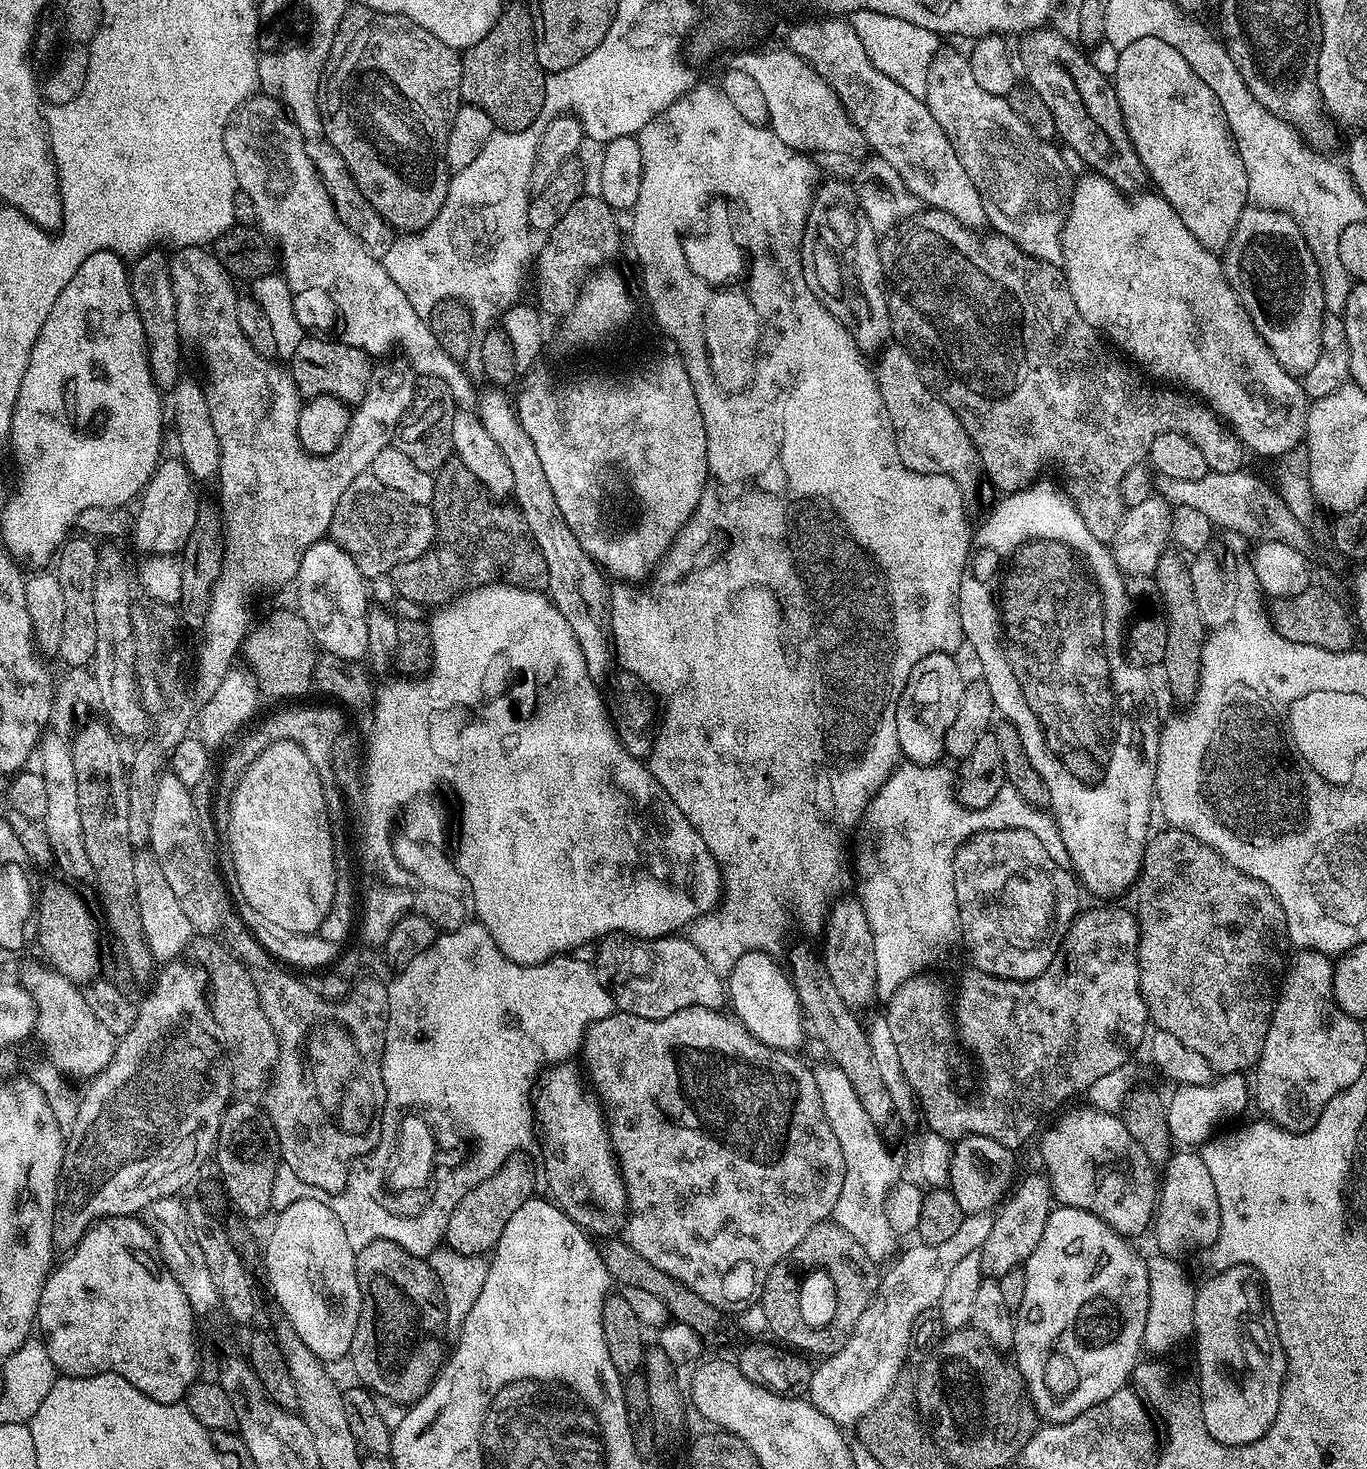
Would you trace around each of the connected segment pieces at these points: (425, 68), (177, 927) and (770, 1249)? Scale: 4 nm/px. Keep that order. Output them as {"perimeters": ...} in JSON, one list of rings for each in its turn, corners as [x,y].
{"perimeters":[[[[352,6],[344,13],[344,20],[336,31],[330,57],[330,76],[331,72],[332,84],[323,85],[320,101],[323,107],[324,124],[327,125],[331,135],[328,144],[334,146],[334,150],[338,150],[342,154],[342,162],[346,162],[352,175],[352,181],[358,186],[358,190],[364,195],[366,202],[370,202],[370,206],[376,208],[376,213],[384,219],[389,228],[400,234],[415,234],[423,231],[424,228],[430,226],[430,222],[434,222],[438,210],[442,210],[442,202],[446,202],[448,193],[450,169],[446,162],[446,138],[450,134],[450,126],[454,126],[454,114],[458,114],[462,103],[460,98],[461,53],[455,48],[446,46],[446,42],[442,42],[442,38],[434,38],[434,34],[430,34],[430,30],[422,30],[422,26],[410,22],[410,18],[376,12],[372,8]]],[[[144,850],[139,853],[134,862],[134,890],[138,902],[138,914],[142,920],[144,941],[148,943],[148,949],[153,961],[167,962],[179,957],[180,952],[189,947],[194,939],[194,933],[190,921],[178,903],[174,889],[166,883],[166,874],[162,874],[162,866],[152,857],[151,851]]],[[[687,1008],[686,1010],[678,1010],[666,1018],[638,1018],[638,1014],[616,1010],[613,1011],[611,1016],[602,1018],[585,1031],[582,1057],[584,1056],[589,1068],[592,1070],[592,1076],[596,1079],[597,1084],[595,1084],[595,1087],[598,1089],[599,1095],[606,1101],[610,1112],[610,1107],[612,1107],[612,1112],[616,1115],[616,1124],[614,1120],[614,1127],[611,1129],[610,1135],[620,1162],[620,1170],[624,1174],[624,1184],[628,1190],[630,1215],[626,1221],[626,1233],[628,1232],[626,1243],[634,1250],[638,1250],[638,1254],[642,1254],[642,1258],[649,1260],[653,1266],[658,1266],[658,1270],[666,1270],[666,1274],[670,1274],[670,1278],[690,1286],[690,1290],[694,1290],[694,1294],[698,1294],[698,1298],[706,1298],[706,1302],[710,1302],[710,1306],[719,1308],[721,1313],[736,1312],[736,1314],[743,1314],[752,1305],[759,1304],[760,1295],[766,1286],[766,1278],[770,1274],[770,1270],[774,1270],[776,1264],[787,1261],[789,1259],[787,1256],[799,1249],[802,1238],[806,1238],[806,1234],[810,1234],[810,1230],[814,1226],[825,1223],[831,1217],[834,1206],[838,1202],[838,1194],[842,1194],[842,1181],[846,1179],[846,1158],[842,1158],[842,1146],[838,1146],[838,1138],[834,1138],[834,1130],[830,1130],[826,1110],[822,1108],[822,1098],[818,1094],[815,1071],[811,1067],[808,1069],[807,1066],[809,1067],[809,1065],[803,1059],[800,1061],[799,1055],[793,1054],[791,1051],[774,1049],[764,1045],[758,1038],[748,1032],[746,1026],[741,1024],[736,1016],[732,1014],[723,1016],[724,1014],[723,1011],[715,1008]]]]}

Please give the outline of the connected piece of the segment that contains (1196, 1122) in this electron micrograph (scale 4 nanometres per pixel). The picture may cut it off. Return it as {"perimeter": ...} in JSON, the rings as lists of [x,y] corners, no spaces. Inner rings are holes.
{"perimeter":[[[1243,1072],[1217,1075],[1206,1084],[1176,1086],[1171,1089],[1172,1097],[1167,1097],[1164,1117],[1168,1123],[1168,1133],[1180,1146],[1200,1146],[1212,1139],[1219,1124],[1240,1116],[1250,1108],[1250,1080]],[[1216,1128],[1216,1129],[1215,1129]],[[1196,1144],[1196,1145],[1192,1145]]]}

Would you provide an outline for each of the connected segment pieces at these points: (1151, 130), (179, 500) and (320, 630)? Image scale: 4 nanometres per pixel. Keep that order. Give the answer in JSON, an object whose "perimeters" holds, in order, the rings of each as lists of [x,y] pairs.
{"perimeters":[[[[1140,38],[1130,42],[1130,46],[1119,53],[1114,75],[1116,97],[1130,134],[1130,142],[1134,142],[1138,158],[1142,158],[1149,181],[1153,185],[1156,183],[1155,191],[1166,202],[1170,202],[1178,218],[1182,218],[1186,230],[1190,230],[1190,234],[1194,234],[1194,238],[1198,238],[1206,250],[1223,253],[1234,234],[1234,226],[1238,226],[1238,218],[1242,218],[1250,201],[1246,166],[1242,166],[1242,158],[1228,129],[1226,114],[1222,114],[1222,106],[1218,98],[1214,98],[1214,90],[1210,90],[1210,86],[1206,86],[1206,82],[1202,82],[1202,78],[1198,78],[1190,66],[1186,66],[1186,58],[1182,58],[1174,46],[1158,38]]],[[[161,459],[156,473],[138,497],[140,509],[134,512],[130,529],[133,546],[140,552],[149,552],[146,554],[152,558],[179,553],[190,538],[190,530],[194,530],[196,515],[202,507],[201,501],[196,501],[196,488],[197,481],[192,479],[183,460]]],[[[325,538],[309,546],[306,554],[302,554],[294,587],[300,603],[298,615],[310,626],[317,645],[327,655],[343,660],[354,660],[354,654],[365,655],[366,584],[358,566],[354,566],[354,558],[350,558],[340,544]]]]}

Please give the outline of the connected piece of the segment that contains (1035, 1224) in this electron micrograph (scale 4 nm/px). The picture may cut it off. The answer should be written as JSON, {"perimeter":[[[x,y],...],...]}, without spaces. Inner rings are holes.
{"perimeter":[[[1040,1170],[1030,1173],[1017,1186],[1016,1193],[1010,1196],[999,1205],[1000,1213],[993,1215],[990,1234],[979,1250],[982,1270],[988,1278],[999,1278],[1006,1274],[1006,1270],[1014,1270],[1028,1261],[1030,1254],[1034,1254],[1038,1247],[1038,1242],[1042,1242],[1042,1230],[1046,1230],[1046,1222],[1054,1207],[1052,1183]]]}

